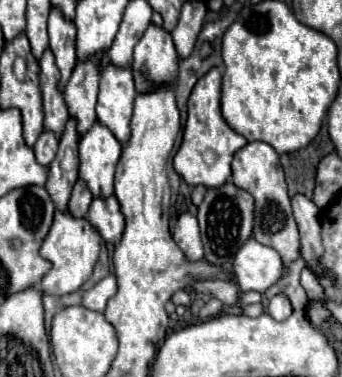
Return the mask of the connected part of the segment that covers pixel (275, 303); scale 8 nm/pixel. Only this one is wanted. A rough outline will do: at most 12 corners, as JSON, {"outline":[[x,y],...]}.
{"outline":[[279,293],[269,301],[269,315],[283,321],[291,315],[287,295]]}

